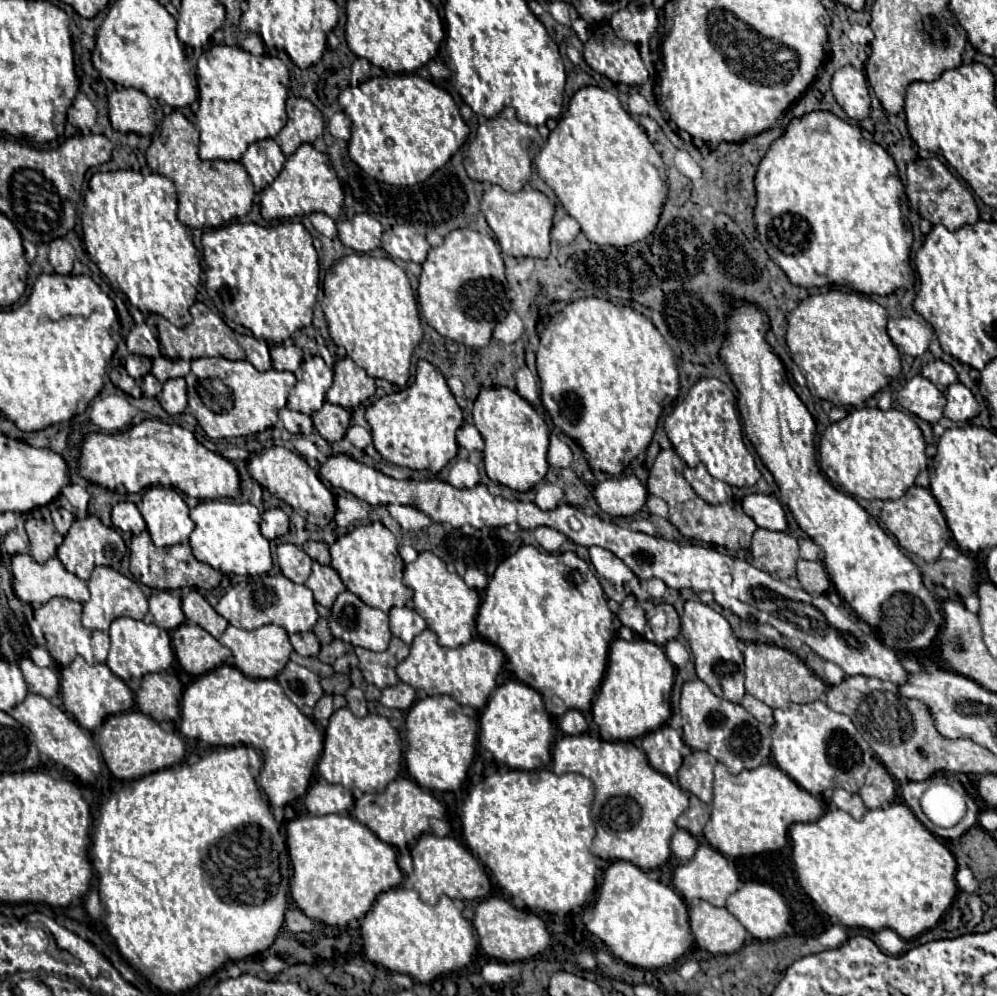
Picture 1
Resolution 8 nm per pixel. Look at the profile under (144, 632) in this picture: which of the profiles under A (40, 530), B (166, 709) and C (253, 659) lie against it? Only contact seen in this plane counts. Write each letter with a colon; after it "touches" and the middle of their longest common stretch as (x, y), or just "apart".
A: apart
B: touches (149, 673)
C: apart

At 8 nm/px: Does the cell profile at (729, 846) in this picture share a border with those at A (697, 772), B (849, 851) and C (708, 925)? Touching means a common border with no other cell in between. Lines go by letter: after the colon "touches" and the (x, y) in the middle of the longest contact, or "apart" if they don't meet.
A: touches (712, 782)
B: touches (801, 822)
C: apart

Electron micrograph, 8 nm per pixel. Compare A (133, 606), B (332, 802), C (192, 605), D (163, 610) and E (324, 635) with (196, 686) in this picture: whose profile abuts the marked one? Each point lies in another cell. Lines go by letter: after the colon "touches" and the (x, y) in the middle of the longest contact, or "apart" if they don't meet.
A: apart
B: touches (307, 789)
C: apart
D: apart
E: apart

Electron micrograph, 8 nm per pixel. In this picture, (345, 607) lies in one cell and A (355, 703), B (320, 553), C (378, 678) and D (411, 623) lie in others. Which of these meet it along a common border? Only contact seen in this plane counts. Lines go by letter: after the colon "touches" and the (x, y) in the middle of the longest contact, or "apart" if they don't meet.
A: apart
B: apart
C: touches (374, 650)
D: touches (389, 625)

